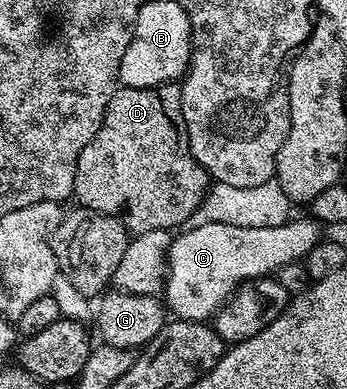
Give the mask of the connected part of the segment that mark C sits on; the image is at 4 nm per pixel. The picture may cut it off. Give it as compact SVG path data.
M303 214L299 220L290 218L278 228L270 226L236 226L224 222L208 222L207 225L187 227L179 231L170 241L170 253L166 256L166 282L164 304L179 320L206 322L213 318L235 290L248 280L259 280L261 276L277 273L286 264L305 261L306 255L324 238L323 225L313 216Z

